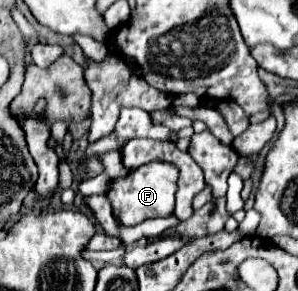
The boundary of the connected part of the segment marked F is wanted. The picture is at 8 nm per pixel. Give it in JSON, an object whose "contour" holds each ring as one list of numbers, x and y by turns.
{"contour":[[150,161,146,165,140,165,124,179,114,179,108,189,108,199,112,205,112,213,118,217,122,225,136,225,150,217,172,215,176,191,178,191,178,169,170,163]]}

